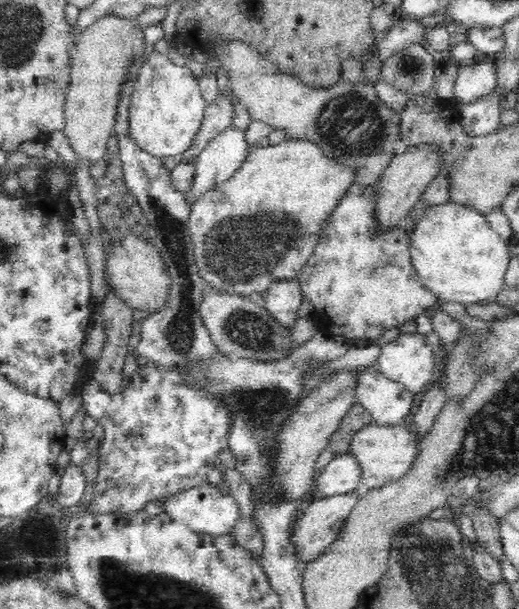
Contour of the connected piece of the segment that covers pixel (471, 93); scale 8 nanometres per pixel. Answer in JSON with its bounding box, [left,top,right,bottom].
[455,52,502,104]

